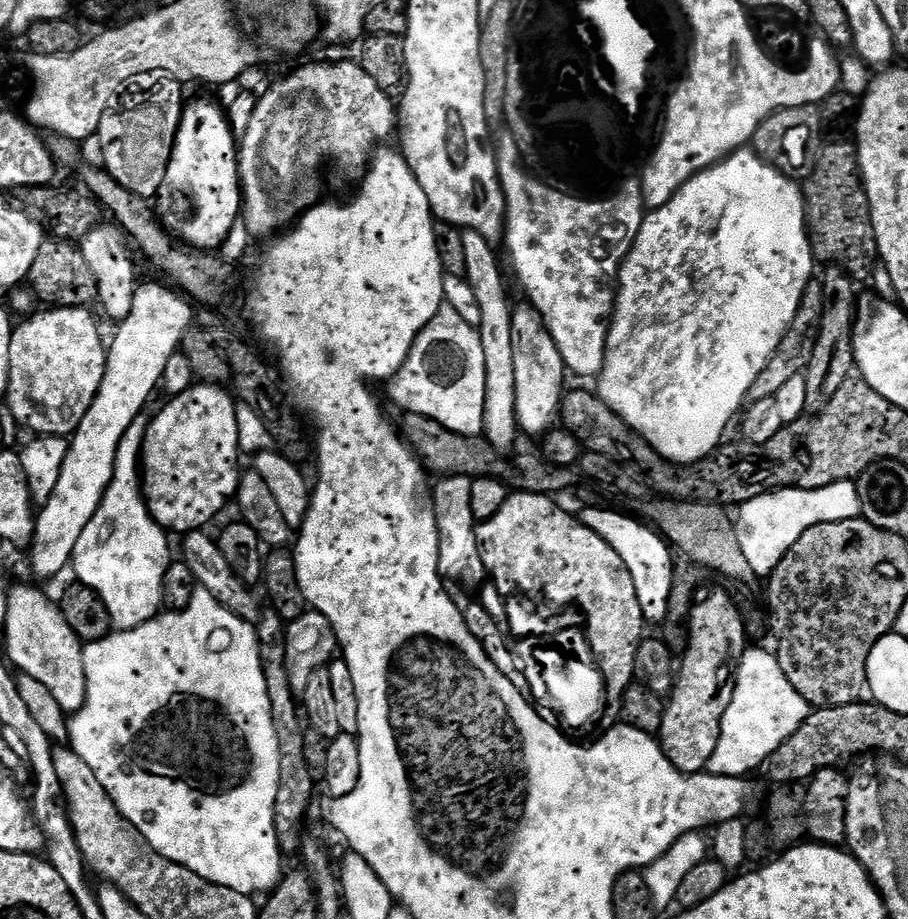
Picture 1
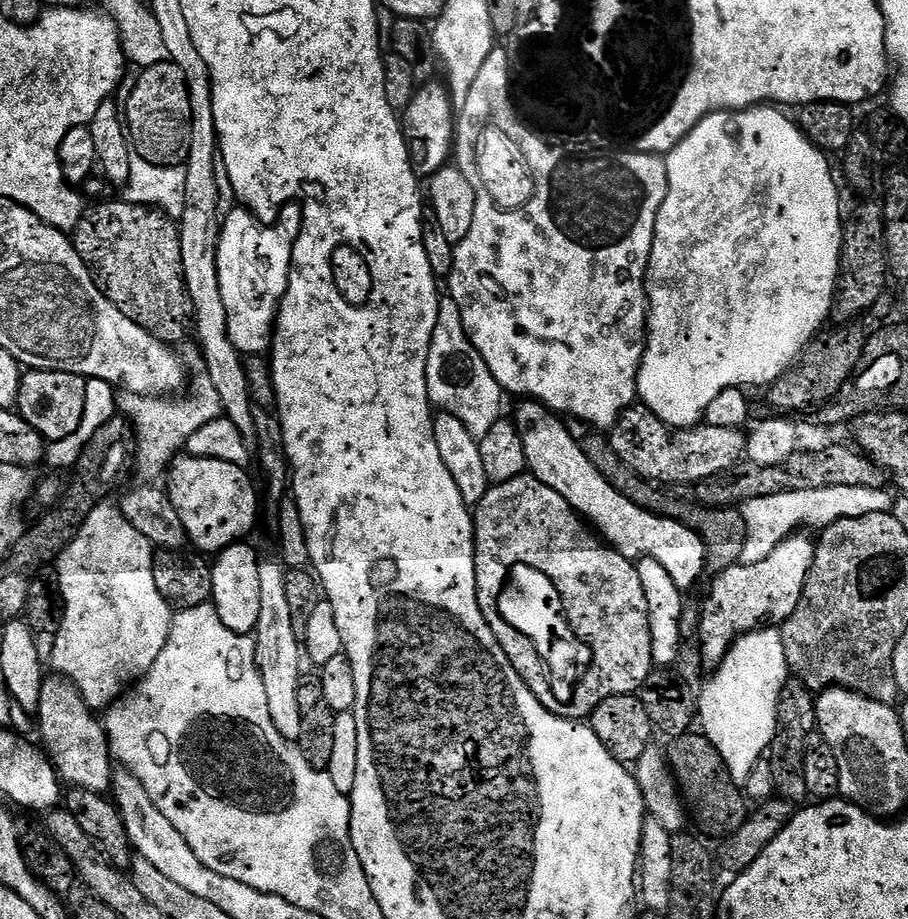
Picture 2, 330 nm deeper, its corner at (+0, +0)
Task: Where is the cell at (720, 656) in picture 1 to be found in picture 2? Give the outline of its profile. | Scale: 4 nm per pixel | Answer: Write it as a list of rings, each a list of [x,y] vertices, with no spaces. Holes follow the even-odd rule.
[[[808,534],[787,536],[762,562],[735,564],[717,575],[720,577],[713,582],[700,616],[700,656],[706,663],[719,666],[732,649],[732,643],[744,633],[775,628],[786,623],[790,614],[798,610],[816,553],[816,540],[800,535]]]

